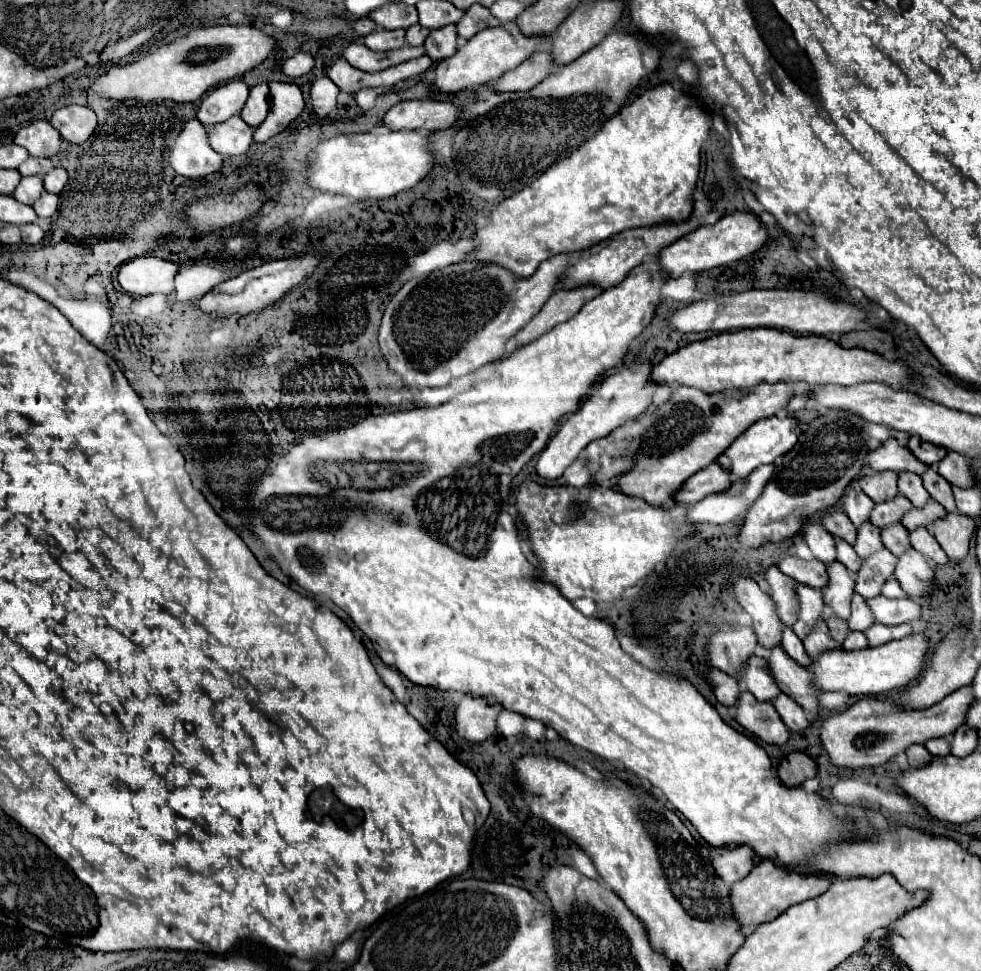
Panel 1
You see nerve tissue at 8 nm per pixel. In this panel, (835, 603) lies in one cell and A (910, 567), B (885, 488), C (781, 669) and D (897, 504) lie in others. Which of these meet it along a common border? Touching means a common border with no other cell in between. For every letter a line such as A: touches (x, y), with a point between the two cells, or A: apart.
A: apart
B: apart
C: apart
D: apart

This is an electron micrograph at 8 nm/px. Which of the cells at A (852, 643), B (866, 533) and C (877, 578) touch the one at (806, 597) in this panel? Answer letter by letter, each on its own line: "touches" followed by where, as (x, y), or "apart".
A: apart
B: apart
C: apart

